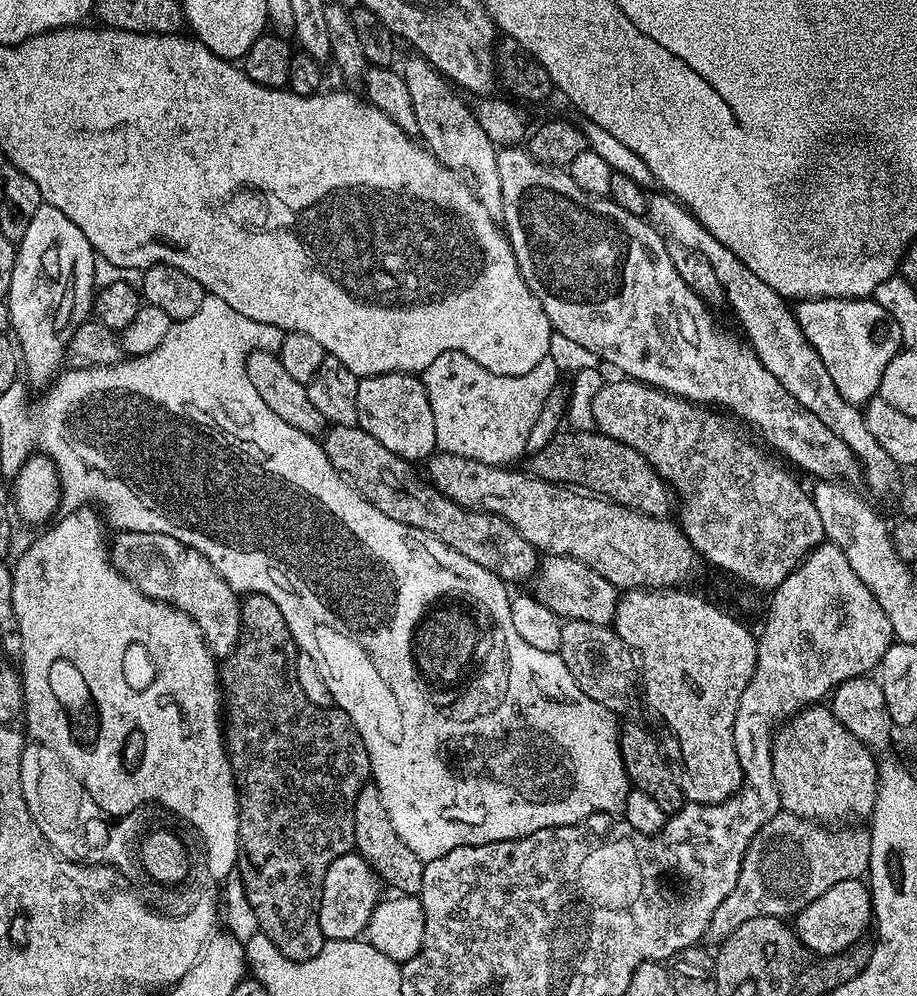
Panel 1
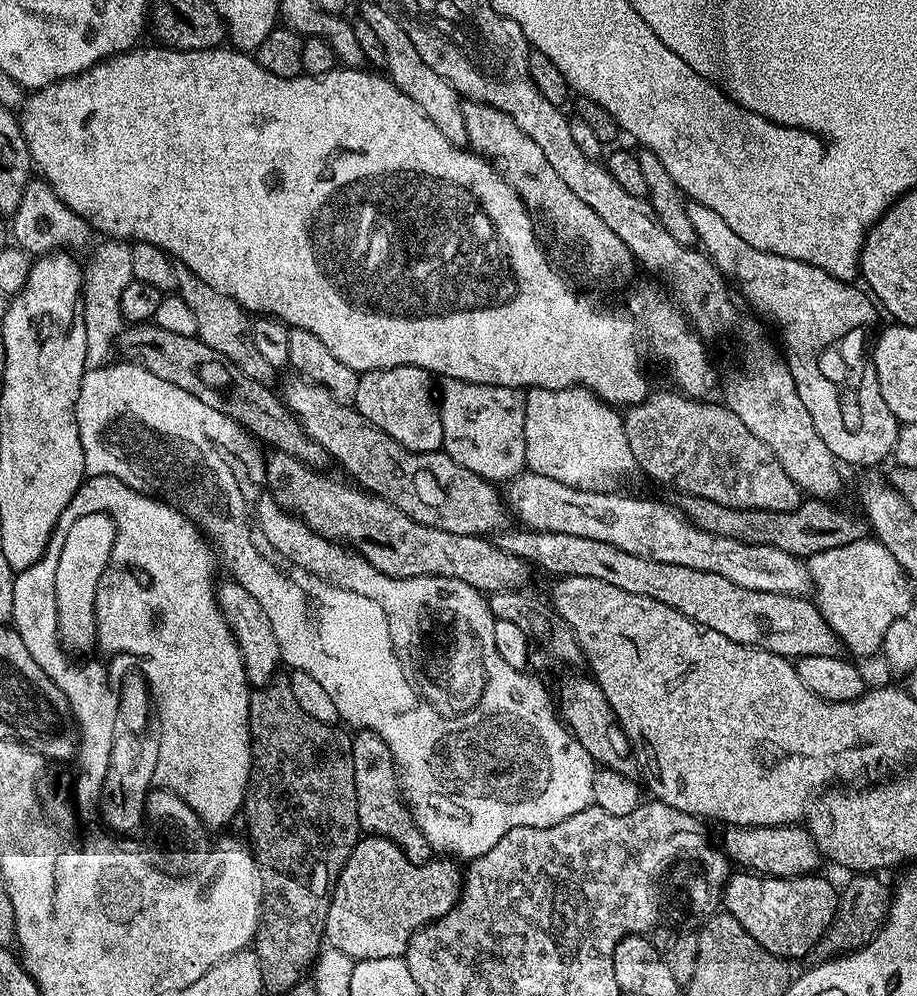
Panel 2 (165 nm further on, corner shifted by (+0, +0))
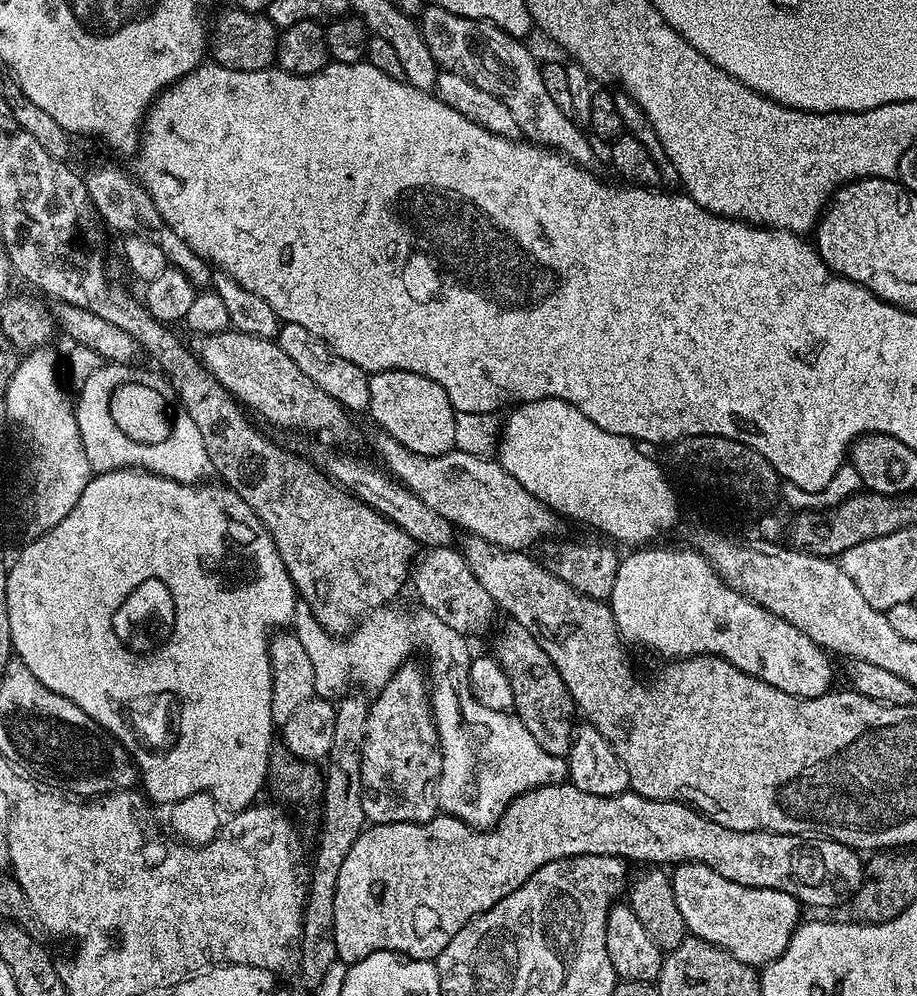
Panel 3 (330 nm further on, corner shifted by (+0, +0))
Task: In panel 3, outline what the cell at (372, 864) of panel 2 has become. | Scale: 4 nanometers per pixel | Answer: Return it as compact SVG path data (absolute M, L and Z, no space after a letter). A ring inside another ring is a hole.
M570 782L544 784L511 800L495 830L471 828L457 816L447 814L438 814L425 824L365 827L354 846L350 846L342 870L338 870L338 886L334 890L334 946L339 963L351 966L375 952L394 952L409 960L435 961L436 956L446 950L446 942L450 942L462 926L502 902L506 894L518 890L534 870L558 858L586 854L618 856L630 862L645 860L643 863L648 866L710 866L710 870L722 874L722 878L730 878L730 882L782 890L801 905L808 907L809 904L812 908L847 905L866 875L865 861L857 849L823 836L730 830L679 800L655 800L631 790L617 796L599 796L586 794L586 790L578 790L578 786Z

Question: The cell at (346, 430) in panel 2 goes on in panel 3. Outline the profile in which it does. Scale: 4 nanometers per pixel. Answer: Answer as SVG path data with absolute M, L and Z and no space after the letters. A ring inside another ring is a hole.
M235 330L197 335L193 340L190 347L203 362L204 369L245 409L256 411L272 424L301 428L336 444L344 444L351 438L353 417L322 386L306 378L276 340L254 338L254 334Z

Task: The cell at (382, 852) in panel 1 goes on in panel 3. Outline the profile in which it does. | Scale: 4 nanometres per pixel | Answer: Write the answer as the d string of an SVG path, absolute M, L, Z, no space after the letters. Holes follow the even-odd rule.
M405 662L386 682L386 686L375 693L374 699L368 706L368 717L366 718L366 738L362 746L362 810L365 821L369 825L374 824L425 824L438 815L438 805L436 803L436 783L440 781L440 771L442 770L442 754L440 753L440 739L436 723L432 717L432 702L430 699L430 680L418 665L413 662Z

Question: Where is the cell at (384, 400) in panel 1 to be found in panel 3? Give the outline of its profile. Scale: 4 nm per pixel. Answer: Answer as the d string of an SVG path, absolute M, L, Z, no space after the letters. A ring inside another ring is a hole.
M386 370L369 375L370 406L367 415L383 435L394 438L414 454L441 456L456 448L455 426L458 415L446 390L422 374L406 370Z

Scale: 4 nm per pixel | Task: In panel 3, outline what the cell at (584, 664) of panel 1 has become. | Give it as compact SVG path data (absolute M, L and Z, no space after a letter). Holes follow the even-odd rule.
M452 546L428 548L425 556L421 555L415 561L410 572L410 584L416 587L416 596L423 607L442 618L446 626L472 637L487 630L492 615L497 615L498 609L494 598L490 598L482 582L478 582L474 570L470 570L463 555L454 549Z

